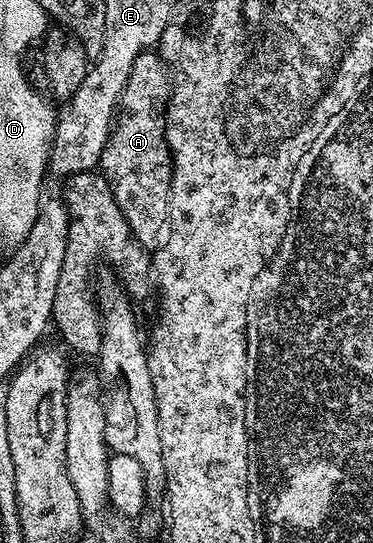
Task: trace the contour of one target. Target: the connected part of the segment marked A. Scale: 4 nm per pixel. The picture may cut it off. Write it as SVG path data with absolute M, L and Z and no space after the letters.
M156 51L140 52L121 95L113 131L101 155L100 171L123 210L131 234L146 250L158 247L169 222L169 190L173 177L173 156L165 137L165 107L169 105L171 73Z

